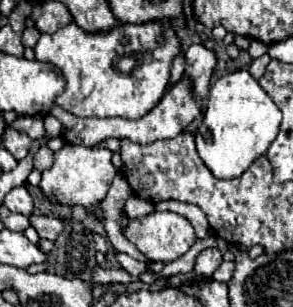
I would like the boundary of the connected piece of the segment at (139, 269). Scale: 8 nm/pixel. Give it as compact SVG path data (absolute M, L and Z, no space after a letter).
M117 252L117 262L133 276L139 276L139 274L145 274L149 270L149 262L141 262L141 260L135 260L135 258L129 258L127 254L123 252Z

